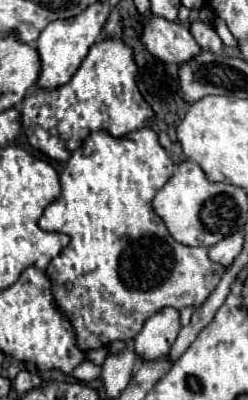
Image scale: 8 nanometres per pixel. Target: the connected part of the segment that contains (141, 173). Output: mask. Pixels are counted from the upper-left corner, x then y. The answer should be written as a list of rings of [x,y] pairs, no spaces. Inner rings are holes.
[[[145,127],[119,139],[103,131],[91,133],[83,141],[83,147],[71,155],[61,173],[61,197],[43,211],[39,227],[43,231],[65,233],[71,239],[59,253],[57,261],[49,263],[45,275],[51,281],[55,305],[73,325],[77,347],[83,353],[101,349],[117,339],[131,343],[143,323],[163,307],[193,307],[195,297],[199,295],[201,305],[225,273],[225,265],[211,261],[205,247],[187,247],[177,243],[163,221],[153,213],[151,201],[173,175],[173,167],[173,161],[157,141],[157,133]]]

